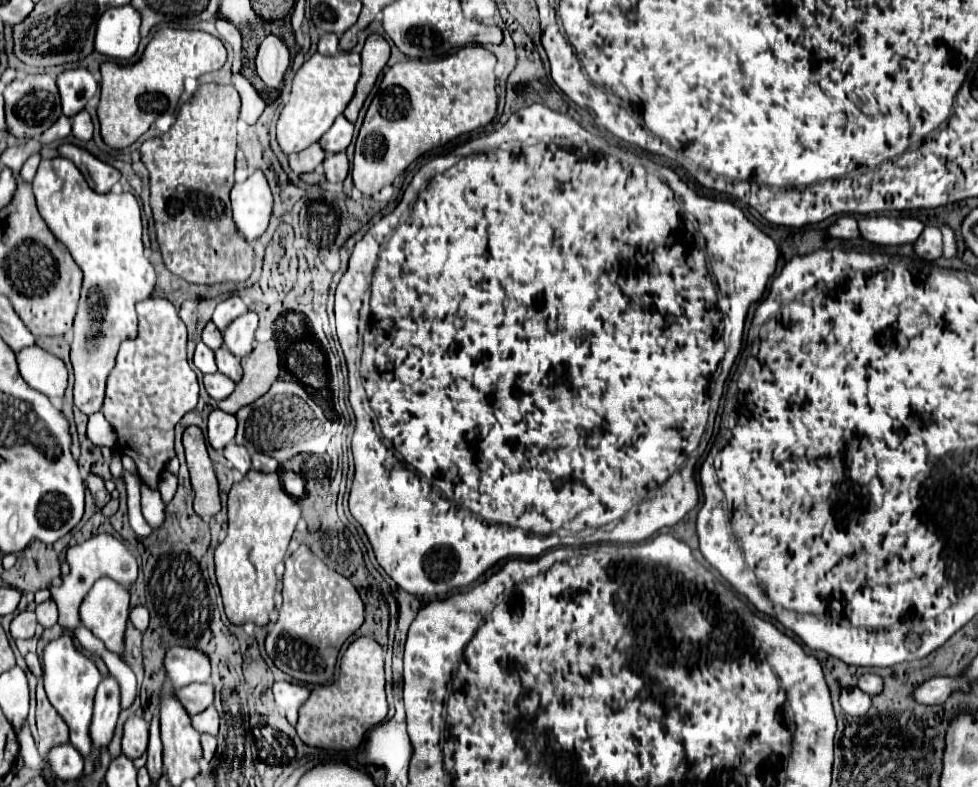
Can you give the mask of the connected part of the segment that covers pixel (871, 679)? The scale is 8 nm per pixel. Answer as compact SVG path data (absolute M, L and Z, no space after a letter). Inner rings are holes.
M866 673L858 679L858 687L868 693L868 695L878 695L882 691L882 679L878 675L872 675L872 673Z

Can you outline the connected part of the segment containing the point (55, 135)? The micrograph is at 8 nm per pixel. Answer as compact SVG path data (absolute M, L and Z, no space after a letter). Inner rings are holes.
M62 115L62 117L40 137L40 143L44 145L44 143L56 141L56 139L64 139L64 137L70 133L70 125L72 125L72 121L70 121L66 115Z

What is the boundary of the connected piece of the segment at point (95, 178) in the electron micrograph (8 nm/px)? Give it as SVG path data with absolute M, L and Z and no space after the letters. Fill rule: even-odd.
M62 143L58 147L58 153L66 159L70 159L72 163L76 163L76 167L84 173L88 185L96 191L96 193L108 193L112 189L112 185L120 179L120 173L102 163L100 159L96 159L92 153L88 153L86 149L72 145L72 143Z

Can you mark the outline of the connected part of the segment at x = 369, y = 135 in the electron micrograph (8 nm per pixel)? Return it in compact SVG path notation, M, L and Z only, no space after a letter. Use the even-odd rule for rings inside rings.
M480 45L464 47L440 61L408 59L392 65L382 77L378 93L366 111L364 123L356 139L356 153L352 161L352 179L356 189L360 189L364 195L374 195L384 185L392 185L394 177L422 153L440 147L462 133L488 125L496 115L496 103L498 103L494 91L496 89L494 65L496 65L494 53L486 51Z

